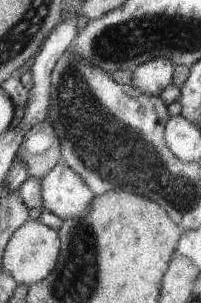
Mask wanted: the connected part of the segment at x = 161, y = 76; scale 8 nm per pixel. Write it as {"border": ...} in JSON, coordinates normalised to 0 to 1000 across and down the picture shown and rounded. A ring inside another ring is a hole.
{"border":[[[761,191],[662,231],[652,284],[711,310],[796,317],[856,277],[866,234],[871,211],[841,191]]]}

